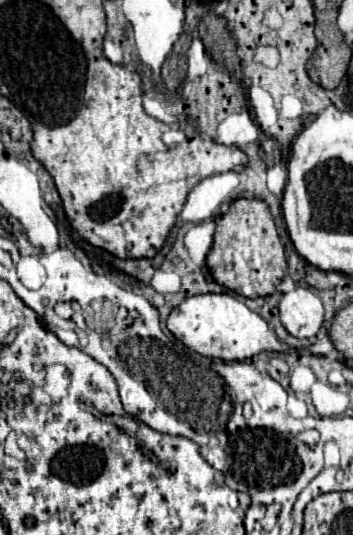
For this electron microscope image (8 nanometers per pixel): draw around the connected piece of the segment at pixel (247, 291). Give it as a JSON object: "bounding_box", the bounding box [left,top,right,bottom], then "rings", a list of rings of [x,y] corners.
{"bounding_box":[207,198,287,298],"rings":[[[239,198],[231,204],[231,210],[217,220],[207,266],[217,284],[245,298],[263,298],[277,290],[287,272],[287,262],[273,216],[263,200]]]}

